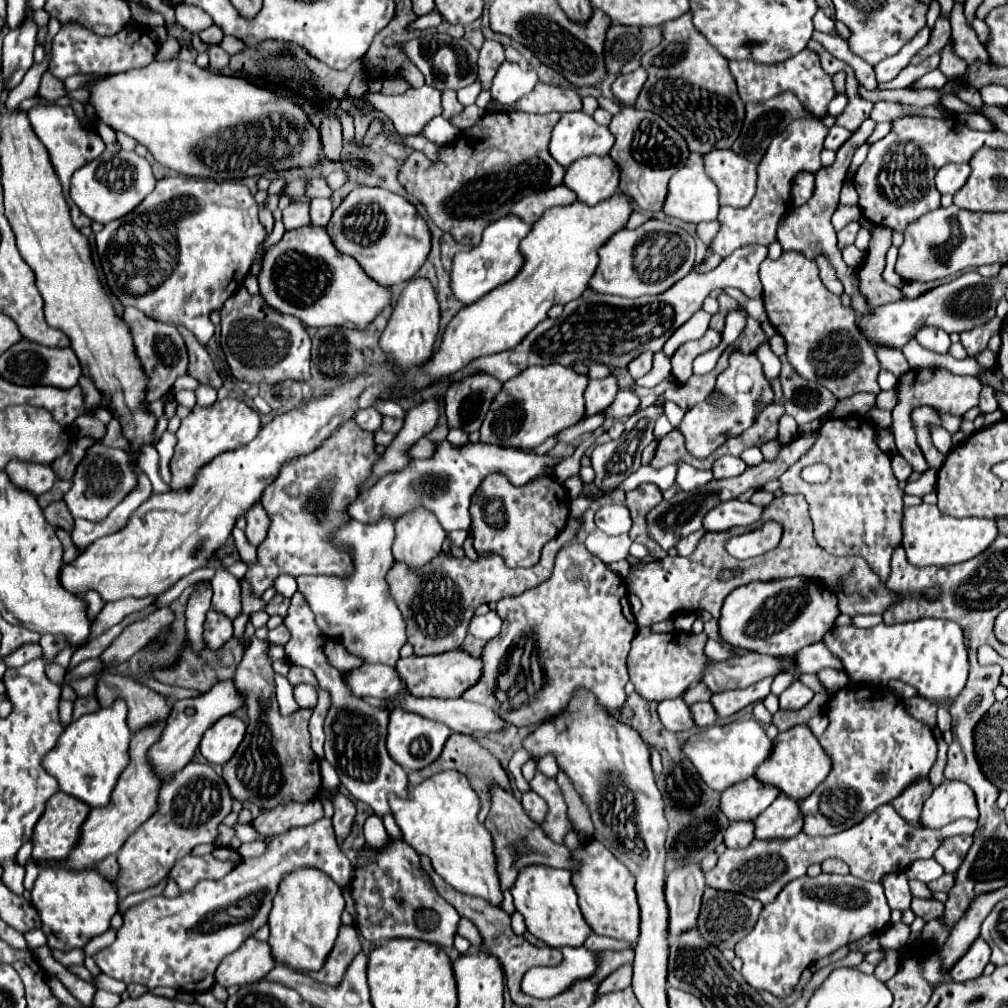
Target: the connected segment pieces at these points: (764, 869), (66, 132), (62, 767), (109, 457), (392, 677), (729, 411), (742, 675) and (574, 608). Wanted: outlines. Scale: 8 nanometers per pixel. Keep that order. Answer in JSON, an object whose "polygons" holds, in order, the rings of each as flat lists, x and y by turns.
{"polygons":[[[881,805,873,815,867,815,861,823,851,827,849,831,841,831,833,837,809,837,805,833,799,833,791,839,765,839,757,841,753,839,749,847,745,849,727,849,717,865,705,873,707,887,719,889,719,891,735,891,749,895,753,899,759,899,763,905,771,903,777,893,793,879,803,877,807,867,813,863,823,863,827,857,839,857,843,859,851,873,863,881,879,883,883,875,893,871,905,871,915,859,931,857,937,847,943,843,943,839,969,833,973,835,977,829,977,821,961,819,953,821,943,829,919,829,907,823,893,805]],[[37,105,29,111,29,119,31,119,31,127,33,131,37,133,37,137,41,139,41,143,47,147,49,155,51,155,51,163,61,179,61,185,63,185,63,191,65,191,65,197,67,197,67,203,71,207,71,219,73,219,73,225,77,229,81,227,87,227,91,225,93,221,85,215,81,215,81,211,77,209,77,205,69,199,69,181,71,181,71,175,73,171,77,171,79,167,83,167,85,163,93,161,95,157,99,157,105,149,105,143,103,139,97,135,97,133,89,133,85,131,81,125,79,125,79,119,77,115,73,113,71,107,57,107,57,105]],[[117,699,111,707,73,721,61,733,57,745,47,753,43,765,59,781,63,793,73,795,91,807,103,807,109,803,109,795,121,771,129,765,129,741,127,705,123,699]],[[99,441,89,447,85,459,79,463,77,473,73,477,73,487,65,495,65,503,71,511,71,515,77,519,87,519,87,521,103,521,113,507,117,507,125,495,129,495,137,485,137,473,135,465,129,459,129,455,121,449,111,449,101,445]],[[365,663,359,669,349,671,345,683,357,697,381,697,389,699,405,691,403,679,397,675,395,667,383,663]],[[737,349,731,351,731,357,729,357,729,367,717,377,717,385,715,385,717,391,721,391,721,395,724,396,722,402,720,402,719,408,715,409,713,403,710,403,709,399,697,403,693,409,687,411,687,415,683,417,679,429,681,433,685,435,685,445,687,449,703,459,707,457,709,453,713,453,721,443,725,443,729,437,735,437,735,435,741,435,747,427,751,427,751,423,755,421,755,413,757,413,757,403,763,403,763,405,771,405,773,399,775,399,775,393,771,389,771,383,769,379,763,375,763,365,761,361,757,359,755,353,741,353]],[[749,651,745,655,733,657,723,663,713,663,711,667,707,667,703,683,707,683,707,687,713,693,719,693,727,689,743,689,765,677,775,677,787,671,795,671,793,657,773,659,771,655]],[[565,545,557,553,553,577,539,587,527,589,521,595,501,599,497,603,497,613,503,619,501,633,483,649,483,677,475,687,463,693,465,701,493,707,501,719,515,727,539,725,551,717,561,715,577,689,593,693,599,705,607,711,615,711,625,703,627,695,623,687,629,681,627,655,633,635,637,633,635,615,631,611,623,579,613,573,601,559,591,555,585,545]]]}

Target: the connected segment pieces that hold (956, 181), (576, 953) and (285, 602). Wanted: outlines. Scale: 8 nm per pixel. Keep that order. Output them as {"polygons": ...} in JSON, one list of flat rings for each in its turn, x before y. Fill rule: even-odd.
{"polygons":[[[961,163,961,165,945,165,937,171,935,175,935,183,937,183,937,191,941,195,949,193,949,195,955,195,967,181,969,177,969,163]],[[561,947,563,963,557,967,533,967,523,975,521,991,535,999,551,999,577,979,587,979,597,969,597,959,585,947]],[[275,593,275,597,265,607,265,613,267,615,281,615,281,617,285,617,287,609,289,609,289,599,283,597,281,593]]]}

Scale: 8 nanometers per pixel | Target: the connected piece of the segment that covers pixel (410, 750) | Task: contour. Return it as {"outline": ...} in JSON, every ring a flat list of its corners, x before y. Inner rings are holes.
{"outline":[[395,709,391,711,391,721,389,721,389,735,387,735,387,749,391,757,405,769,415,771,431,765,443,751,445,741,451,737,451,729,445,727,443,723,429,721,417,713,405,711,405,709]]}

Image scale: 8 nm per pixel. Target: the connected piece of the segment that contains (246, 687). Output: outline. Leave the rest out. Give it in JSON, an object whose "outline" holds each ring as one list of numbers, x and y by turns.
{"outline":[[251,637,243,661,237,667,235,685,247,697,249,727,233,759,223,765,223,779,227,781,231,795,241,803,255,803,257,807,261,807,261,811,269,811,289,801,309,803,309,799,317,799,317,793,321,789,319,761,309,745,307,731,311,711,299,709,289,717,283,717,279,713,273,681,275,673,267,651,269,641]]}

